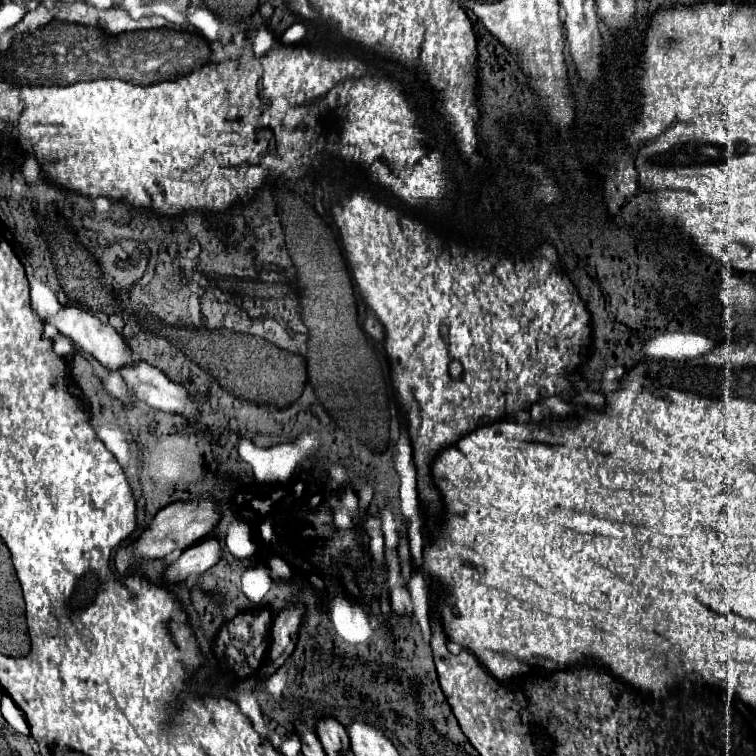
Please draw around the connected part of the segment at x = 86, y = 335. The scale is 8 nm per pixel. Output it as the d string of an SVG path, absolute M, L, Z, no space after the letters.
M62 306L62 310L50 320L50 324L54 324L64 336L68 336L74 344L78 344L84 352L92 354L100 364L106 366L106 370L110 372L118 372L120 368L124 366L132 366L138 362L138 358L134 358L130 346L124 342L122 334L118 334L112 326L108 324L102 324L96 316L88 314L86 310L82 308L76 308L76 306Z

